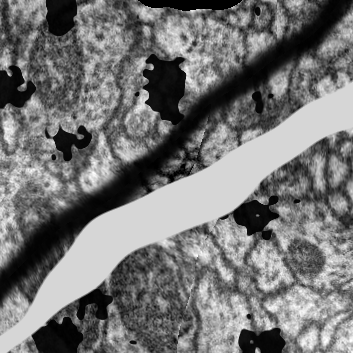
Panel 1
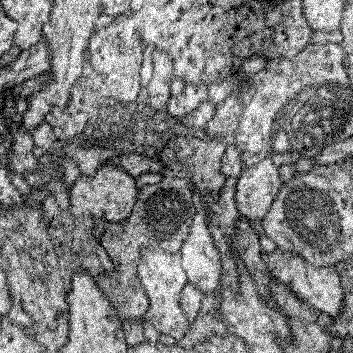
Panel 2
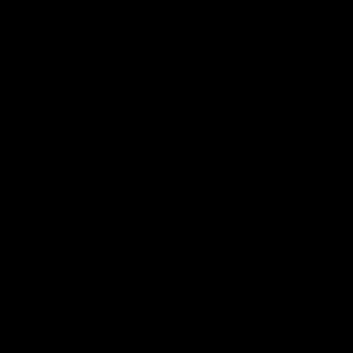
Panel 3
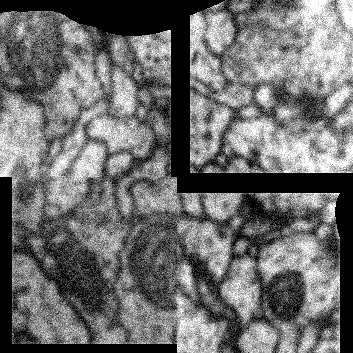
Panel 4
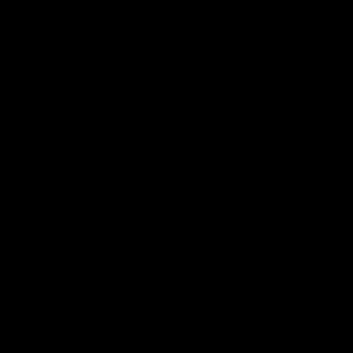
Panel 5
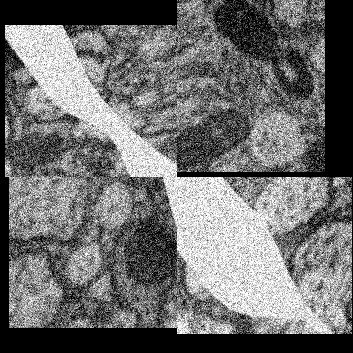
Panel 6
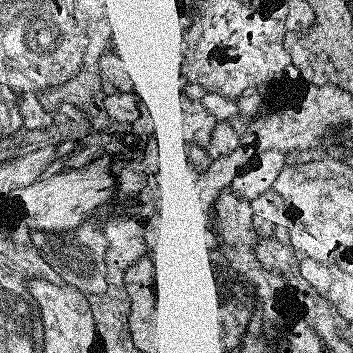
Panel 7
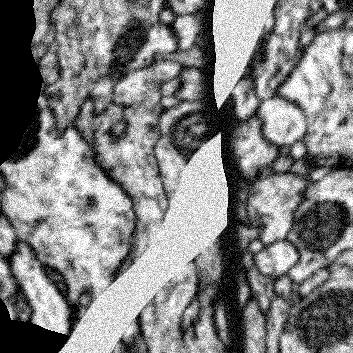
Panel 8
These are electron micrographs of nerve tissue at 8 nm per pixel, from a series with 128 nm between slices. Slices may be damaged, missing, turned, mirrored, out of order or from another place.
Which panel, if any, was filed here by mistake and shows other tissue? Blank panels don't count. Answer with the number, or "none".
6

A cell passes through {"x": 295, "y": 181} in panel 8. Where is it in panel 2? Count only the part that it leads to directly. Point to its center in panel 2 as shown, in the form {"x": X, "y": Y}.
{"x": 321, "y": 286}

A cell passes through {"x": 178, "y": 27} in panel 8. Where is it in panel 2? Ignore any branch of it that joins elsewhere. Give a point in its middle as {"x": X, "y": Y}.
{"x": 89, "y": 159}

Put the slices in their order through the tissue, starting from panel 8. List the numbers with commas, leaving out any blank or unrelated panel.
8, 4, 1, 7, 2

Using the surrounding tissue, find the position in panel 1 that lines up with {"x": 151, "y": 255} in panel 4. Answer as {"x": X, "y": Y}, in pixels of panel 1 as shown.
{"x": 124, "y": 271}

